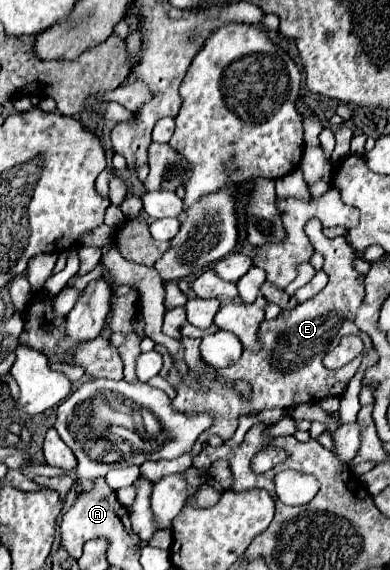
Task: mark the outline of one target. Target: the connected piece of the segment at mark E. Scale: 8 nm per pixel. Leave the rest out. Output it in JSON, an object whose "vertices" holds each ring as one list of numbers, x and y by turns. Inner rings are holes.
{"vertices":[[310,220,306,224,306,234,308,234,314,250,324,256,324,268,326,268,326,274,330,278,328,284,324,286,322,292,318,292,314,298,298,304,294,310,282,310,278,320,264,320,260,330,258,330,260,350,258,352,244,350,242,358,238,362,234,362,226,368,214,368,216,378,210,380,204,374,188,370,188,376,196,378,204,386,204,392,188,388,186,382,180,380,178,396,172,400,172,406,174,406,174,410,188,412,188,414,210,410,212,416,214,416,214,426,210,430,206,430,196,440,190,454,184,454,176,460,144,462,140,466,140,474,146,476,150,482,158,482,158,478,164,478,168,474,176,474,176,472,182,472,182,470,190,468,194,456,198,456,202,446,208,442,208,436,216,434,222,440,230,440,234,436,236,428,238,428,240,416,262,412,266,408,288,410,288,408,298,406,300,402,318,402,326,396,340,396,346,390,346,386,348,386,350,378,356,374,364,354,372,348,370,336,360,332,354,324,356,310,358,310,358,306,362,304,362,298,364,298,362,276,354,270,356,252,354,252,354,248,348,246,344,236,336,236,336,238,324,236,322,224,318,220],[354,272,356,272,356,284,354,284,354,280,350,282,350,278,354,278,352,276],[344,334,360,336,366,350,358,358,348,363,348,366,338,368,338,370,326,370,322,366,322,358,330,352,330,348,334,348,340,342,340,338],[236,380,246,380,252,386,250,398,242,398,234,390]]}

